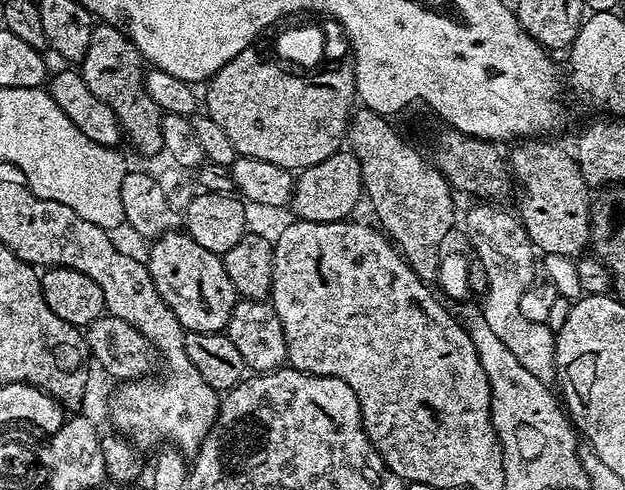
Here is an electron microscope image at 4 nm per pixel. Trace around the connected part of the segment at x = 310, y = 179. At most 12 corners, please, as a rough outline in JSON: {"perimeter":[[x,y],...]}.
{"perimeter":[[340,149],[297,172],[289,210],[341,223],[364,199],[360,161]]}

